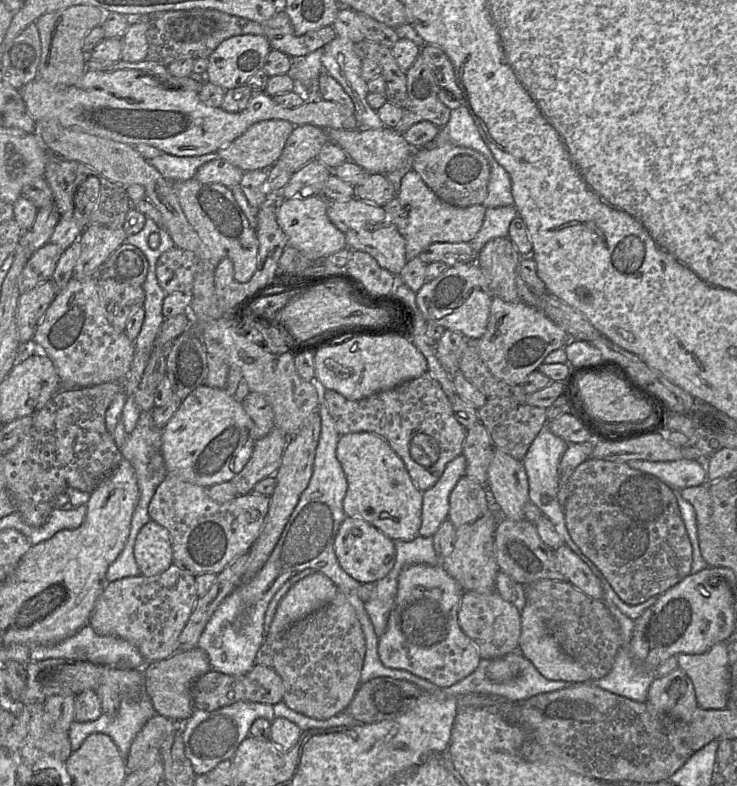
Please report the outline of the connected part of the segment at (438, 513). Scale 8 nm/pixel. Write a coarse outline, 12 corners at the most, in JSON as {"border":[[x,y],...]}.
{"border":[[460,454],[423,491],[419,535],[432,537],[448,518],[450,493],[465,475]]}

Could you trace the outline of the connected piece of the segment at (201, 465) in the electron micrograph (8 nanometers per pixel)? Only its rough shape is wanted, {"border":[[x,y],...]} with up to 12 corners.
{"border":[[203,384],[162,428],[167,473],[207,488],[251,457],[253,422]]}

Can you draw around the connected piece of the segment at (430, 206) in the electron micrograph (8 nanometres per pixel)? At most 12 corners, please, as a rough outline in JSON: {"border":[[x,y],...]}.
{"border":[[414,170],[397,198],[407,261],[435,242],[469,243],[482,204],[449,205]]}

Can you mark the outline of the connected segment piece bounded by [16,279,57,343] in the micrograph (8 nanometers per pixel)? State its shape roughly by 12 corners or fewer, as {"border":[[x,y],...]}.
{"border":[[51,279],[21,294],[16,323],[32,340],[57,295]]}

